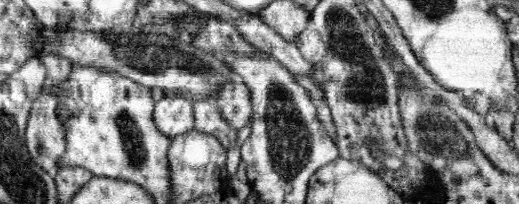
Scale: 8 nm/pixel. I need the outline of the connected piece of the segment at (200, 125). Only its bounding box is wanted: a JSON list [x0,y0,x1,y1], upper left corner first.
[191,99,237,148]

